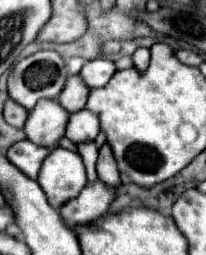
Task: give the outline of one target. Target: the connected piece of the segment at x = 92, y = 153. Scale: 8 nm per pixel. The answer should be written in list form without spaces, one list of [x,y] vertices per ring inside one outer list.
[[[93,142],[89,144],[79,144],[79,154],[83,158],[83,164],[85,164],[85,170],[87,170],[87,182],[93,184],[97,180],[97,172],[95,172],[95,162],[97,162],[97,148]]]

